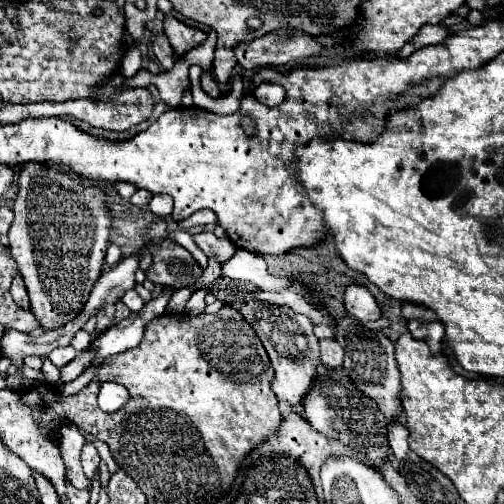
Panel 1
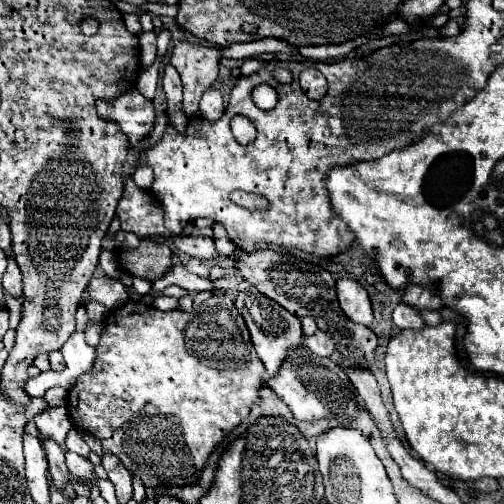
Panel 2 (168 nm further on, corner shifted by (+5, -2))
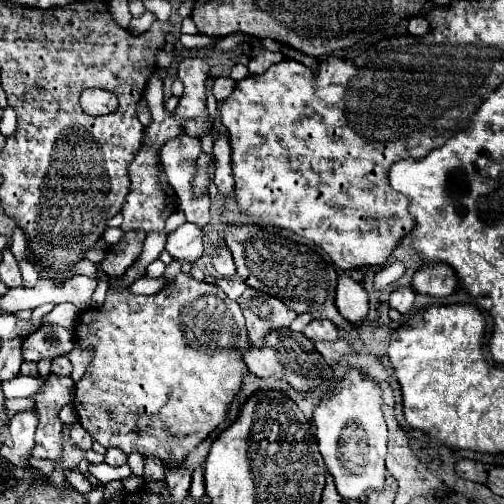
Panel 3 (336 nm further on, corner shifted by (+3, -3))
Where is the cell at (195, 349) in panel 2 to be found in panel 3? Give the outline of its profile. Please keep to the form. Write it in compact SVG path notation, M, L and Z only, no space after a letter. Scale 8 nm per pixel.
M180 274L172 288L162 288L158 294L154 296L132 296L128 292L128 288L120 288L120 290L108 290L106 294L106 302L102 306L102 310L86 310L84 314L78 316L78 324L76 324L76 338L78 344L82 346L92 346L94 348L94 360L90 362L86 374L82 376L80 382L76 382L76 390L74 390L74 408L78 412L78 420L80 424L88 430L88 434L100 442L102 446L116 446L126 454L138 452L144 460L160 460L164 466L180 466L184 464L186 456L198 446L202 444L208 434L218 428L222 422L226 422L226 414L232 406L232 402L236 400L242 380L248 374L246 362L244 362L244 354L248 352L248 330L244 324L244 316L240 312L240 306L230 300L216 284L206 284L206 282L198 282L194 280L190 274Z

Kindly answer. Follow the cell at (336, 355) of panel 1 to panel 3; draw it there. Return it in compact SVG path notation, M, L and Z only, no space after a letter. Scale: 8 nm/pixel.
M312 320L304 328L304 336L312 342L334 342L338 338L338 328L330 320Z

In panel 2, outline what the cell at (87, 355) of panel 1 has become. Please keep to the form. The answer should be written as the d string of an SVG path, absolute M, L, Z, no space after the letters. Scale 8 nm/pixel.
M62 387L48 389L44 393L44 401L46 401L48 407L60 407L60 405L66 405L66 395L68 395L68 391L62 389Z

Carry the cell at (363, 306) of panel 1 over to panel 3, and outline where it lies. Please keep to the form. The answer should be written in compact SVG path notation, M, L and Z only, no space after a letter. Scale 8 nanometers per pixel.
M340 276L336 286L336 308L348 322L360 326L368 316L368 292L350 276Z

